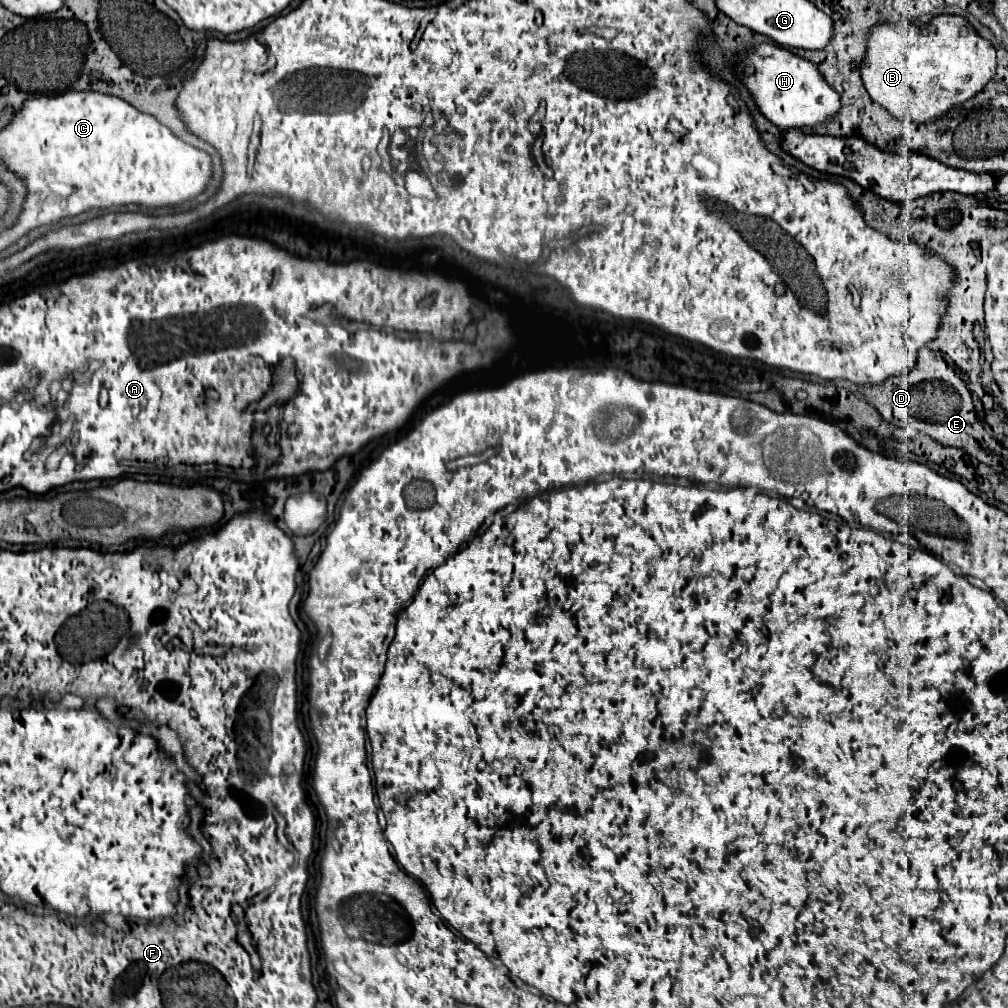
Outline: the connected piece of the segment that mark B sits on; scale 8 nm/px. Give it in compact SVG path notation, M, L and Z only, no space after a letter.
M936 16L926 26L876 24L868 32L860 76L870 98L910 122L932 122L978 94L996 74L996 50L960 16Z

